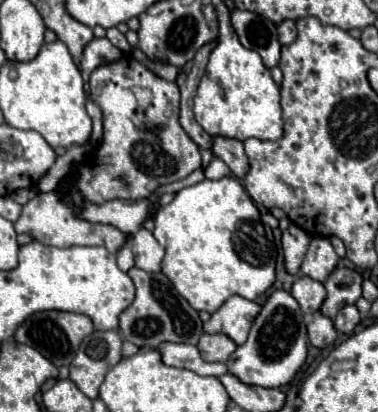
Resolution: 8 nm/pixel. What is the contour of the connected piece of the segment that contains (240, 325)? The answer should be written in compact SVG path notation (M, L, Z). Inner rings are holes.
M234 294L204 324L204 332L226 334L236 344L244 344L244 340L248 338L250 326L254 322L254 318L260 314L260 310L262 310L260 304Z

